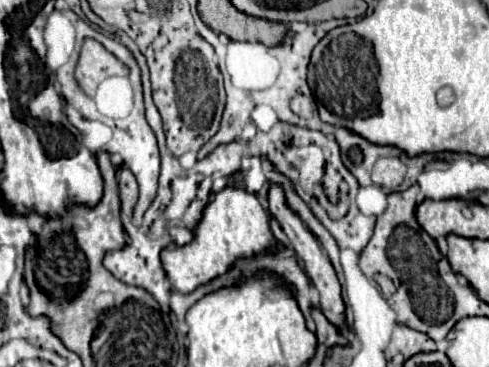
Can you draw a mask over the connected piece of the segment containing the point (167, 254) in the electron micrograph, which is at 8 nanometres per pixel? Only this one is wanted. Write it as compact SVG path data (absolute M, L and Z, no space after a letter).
M225 186L221 192L213 194L213 198L203 208L201 220L193 230L193 240L185 246L163 248L161 262L171 286L187 294L211 278L223 274L237 258L249 258L273 244L275 238L269 230L269 214L259 204L257 196L239 186Z

